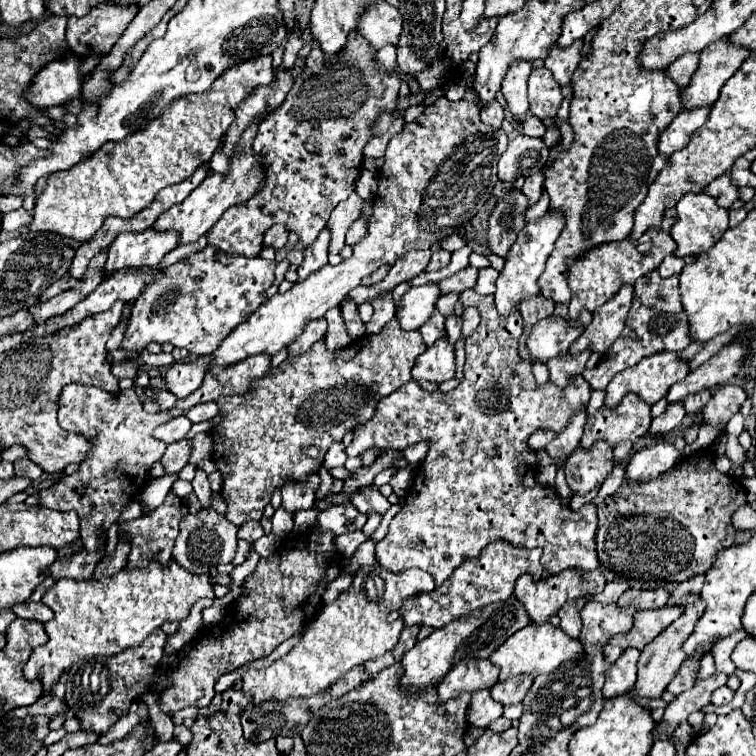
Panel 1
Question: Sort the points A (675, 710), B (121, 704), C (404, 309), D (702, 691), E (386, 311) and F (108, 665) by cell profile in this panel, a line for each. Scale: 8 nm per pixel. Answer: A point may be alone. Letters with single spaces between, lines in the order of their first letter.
A D
B F
C
E

